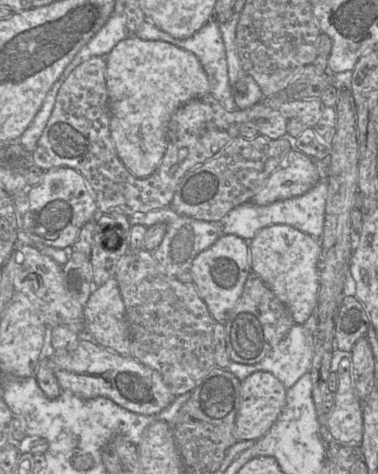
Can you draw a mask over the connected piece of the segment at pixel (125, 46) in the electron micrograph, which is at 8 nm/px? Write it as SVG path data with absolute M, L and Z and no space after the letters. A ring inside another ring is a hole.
M127 36L111 50L106 57L106 85L108 91L108 103L110 108L110 134L118 157L124 166L137 178L145 178L151 175L159 166L167 147L168 122L173 113L186 102L203 97L210 93L210 84L207 74L199 59L192 52L180 49L162 41L141 40L136 36Z

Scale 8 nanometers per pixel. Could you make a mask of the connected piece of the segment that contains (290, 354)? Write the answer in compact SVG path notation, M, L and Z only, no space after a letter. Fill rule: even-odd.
M315 312L314 315L311 316L310 322L303 325L294 324L276 348L260 362L253 365L247 365L231 361L228 364L227 369L240 381L257 371L269 372L273 374L286 389L288 389L292 387L301 376L309 373L314 354L314 340Z

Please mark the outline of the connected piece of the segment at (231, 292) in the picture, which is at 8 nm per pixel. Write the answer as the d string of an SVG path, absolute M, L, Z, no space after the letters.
M233 234L223 235L194 258L189 272L214 321L224 323L238 302L251 272L249 242Z

